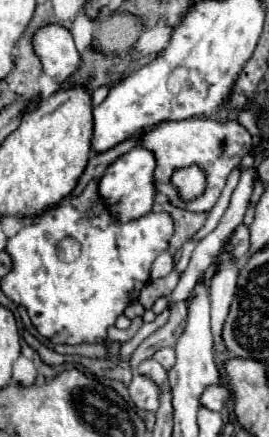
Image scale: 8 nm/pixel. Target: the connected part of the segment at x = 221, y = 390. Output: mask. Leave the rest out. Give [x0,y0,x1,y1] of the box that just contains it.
[199,385,231,411]

